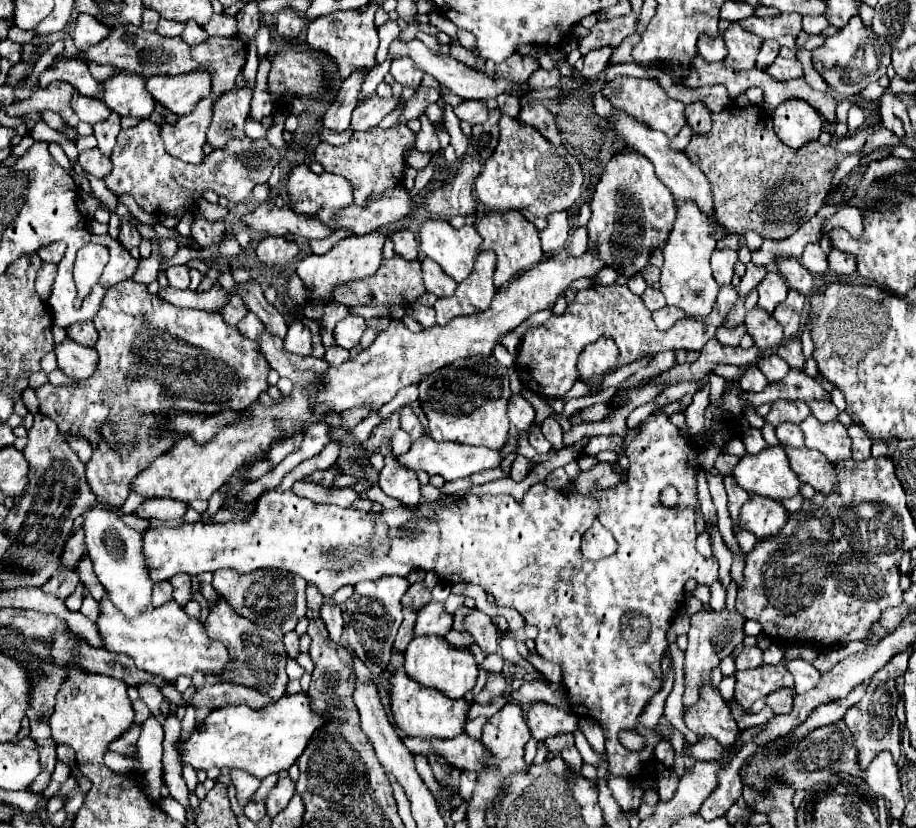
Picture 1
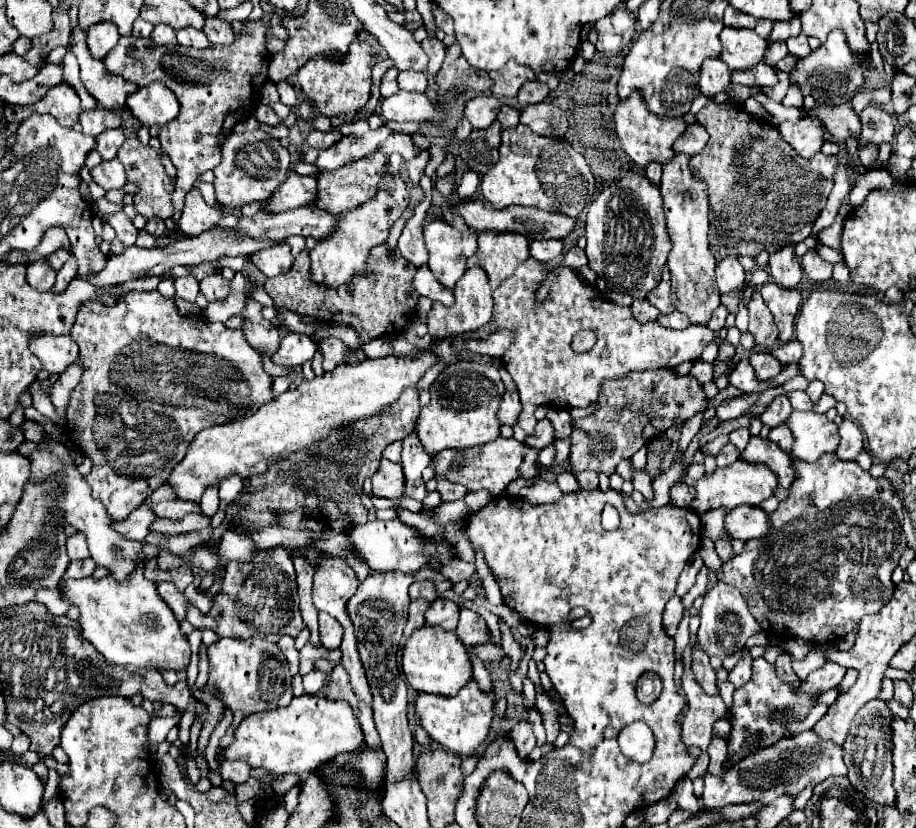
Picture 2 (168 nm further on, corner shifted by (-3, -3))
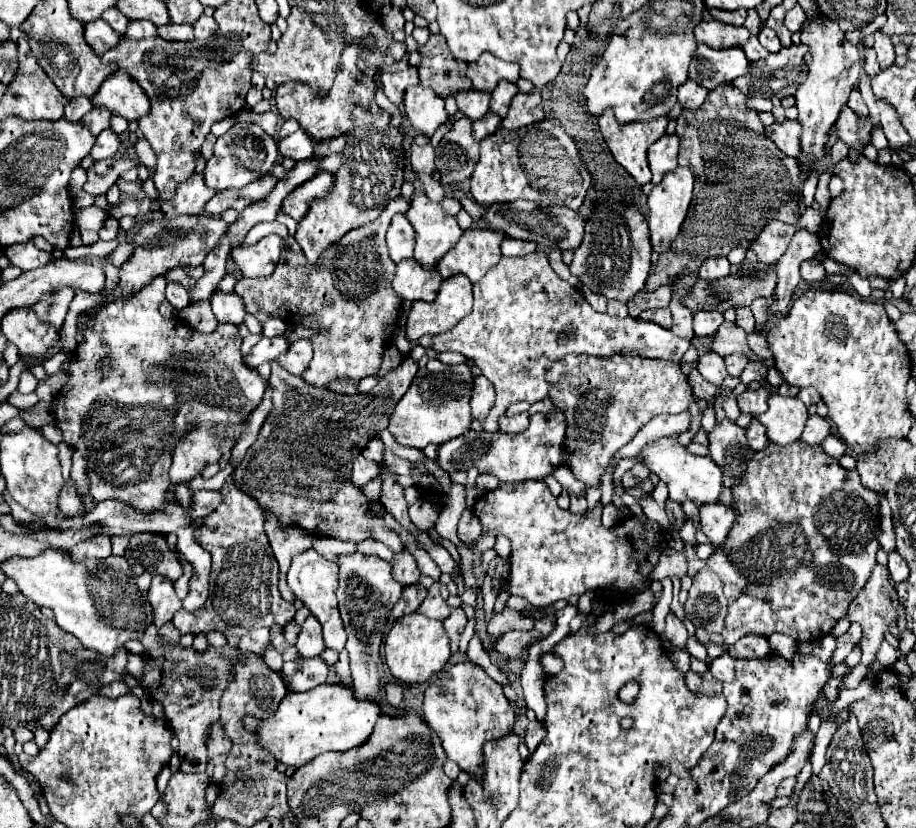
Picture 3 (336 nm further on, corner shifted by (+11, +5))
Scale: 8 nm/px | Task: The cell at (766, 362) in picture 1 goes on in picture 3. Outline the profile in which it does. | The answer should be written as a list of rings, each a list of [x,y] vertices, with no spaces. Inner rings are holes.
[[[731,354],[731,356],[725,358],[725,366],[727,366],[727,372],[731,376],[741,376],[743,368],[747,366],[747,362],[749,362],[749,358],[743,356],[743,354]]]

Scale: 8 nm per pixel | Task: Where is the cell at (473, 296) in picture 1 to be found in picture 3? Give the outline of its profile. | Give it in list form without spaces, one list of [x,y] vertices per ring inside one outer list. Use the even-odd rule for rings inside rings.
[[[451,276],[449,280],[443,280],[441,290],[433,302],[415,302],[405,322],[405,336],[409,338],[409,342],[417,344],[417,340],[425,334],[435,336],[435,334],[449,332],[461,318],[465,318],[471,312],[471,306],[473,306],[471,288],[473,284],[469,282],[467,276]]]

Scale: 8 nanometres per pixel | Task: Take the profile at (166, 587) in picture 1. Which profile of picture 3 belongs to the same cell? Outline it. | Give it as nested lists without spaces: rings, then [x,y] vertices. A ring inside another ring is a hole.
[[[153,576],[149,602],[153,606],[153,624],[161,628],[165,622],[173,618],[173,614],[181,608],[181,600],[173,590],[173,582],[165,576]]]

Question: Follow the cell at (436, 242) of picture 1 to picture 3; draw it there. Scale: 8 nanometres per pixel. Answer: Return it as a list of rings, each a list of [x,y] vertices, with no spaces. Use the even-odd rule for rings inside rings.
[[[425,194],[413,196],[411,208],[405,216],[415,228],[415,256],[421,260],[421,264],[425,264],[425,268],[435,268],[437,260],[441,260],[463,234],[457,218],[449,216],[441,204],[431,202]]]

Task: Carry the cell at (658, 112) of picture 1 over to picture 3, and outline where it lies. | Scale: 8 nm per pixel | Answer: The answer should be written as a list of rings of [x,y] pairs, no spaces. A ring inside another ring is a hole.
[[[603,112],[599,118],[599,132],[603,134],[609,152],[613,154],[615,162],[635,178],[639,186],[651,182],[651,172],[645,160],[647,148],[665,134],[665,128],[667,118],[627,124],[625,128],[613,120],[613,112]]]

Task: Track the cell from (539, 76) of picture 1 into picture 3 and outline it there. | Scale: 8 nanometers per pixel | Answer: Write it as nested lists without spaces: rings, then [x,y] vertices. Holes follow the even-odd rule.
[[[501,80],[501,84],[497,84],[497,88],[495,88],[493,94],[491,94],[491,106],[489,106],[489,110],[503,120],[503,118],[507,116],[507,108],[509,108],[511,98],[513,98],[515,94],[517,94],[515,84],[511,84],[511,82],[507,82],[507,80]]]

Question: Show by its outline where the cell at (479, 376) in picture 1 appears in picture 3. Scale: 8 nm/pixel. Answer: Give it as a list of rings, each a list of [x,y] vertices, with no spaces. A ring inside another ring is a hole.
[[[429,360],[425,368],[417,372],[405,396],[397,402],[387,430],[395,436],[401,446],[411,446],[423,450],[429,444],[445,444],[451,438],[469,432],[473,422],[469,408],[469,392],[473,390],[473,376],[465,364],[441,364],[439,360]]]

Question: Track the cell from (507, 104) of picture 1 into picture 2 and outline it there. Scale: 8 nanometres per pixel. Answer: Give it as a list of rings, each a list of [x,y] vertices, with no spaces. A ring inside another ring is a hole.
[[[503,106],[499,110],[499,116],[497,116],[497,122],[501,124],[501,128],[515,128],[515,124],[519,124],[519,112],[511,106]]]

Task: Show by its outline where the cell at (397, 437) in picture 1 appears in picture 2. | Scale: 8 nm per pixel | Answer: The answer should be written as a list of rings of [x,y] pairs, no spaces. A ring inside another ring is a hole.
[[[391,442],[385,450],[383,450],[383,458],[391,460],[391,462],[401,462],[401,442]]]

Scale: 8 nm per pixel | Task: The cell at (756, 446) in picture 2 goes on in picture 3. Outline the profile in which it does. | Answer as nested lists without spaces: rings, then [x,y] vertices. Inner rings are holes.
[[[725,418],[723,422],[715,424],[713,432],[709,432],[707,438],[709,438],[709,444],[707,444],[707,448],[709,448],[709,456],[711,456],[711,460],[721,468],[723,476],[739,478],[739,476],[745,472],[745,468],[747,468],[749,456],[755,454],[755,452],[749,452],[749,446],[745,444],[745,430],[739,428],[739,426],[737,426],[735,422],[731,422],[729,418]]]

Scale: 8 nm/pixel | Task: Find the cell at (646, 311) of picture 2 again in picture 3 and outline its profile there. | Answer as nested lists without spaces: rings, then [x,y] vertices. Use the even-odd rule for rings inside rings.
[[[605,202],[603,206],[595,206],[591,210],[585,226],[585,240],[581,242],[581,248],[575,250],[569,270],[591,292],[609,298],[609,316],[627,318],[627,306],[621,302],[631,300],[645,286],[651,268],[651,252],[653,248],[649,242],[649,228],[643,214],[625,202]]]

